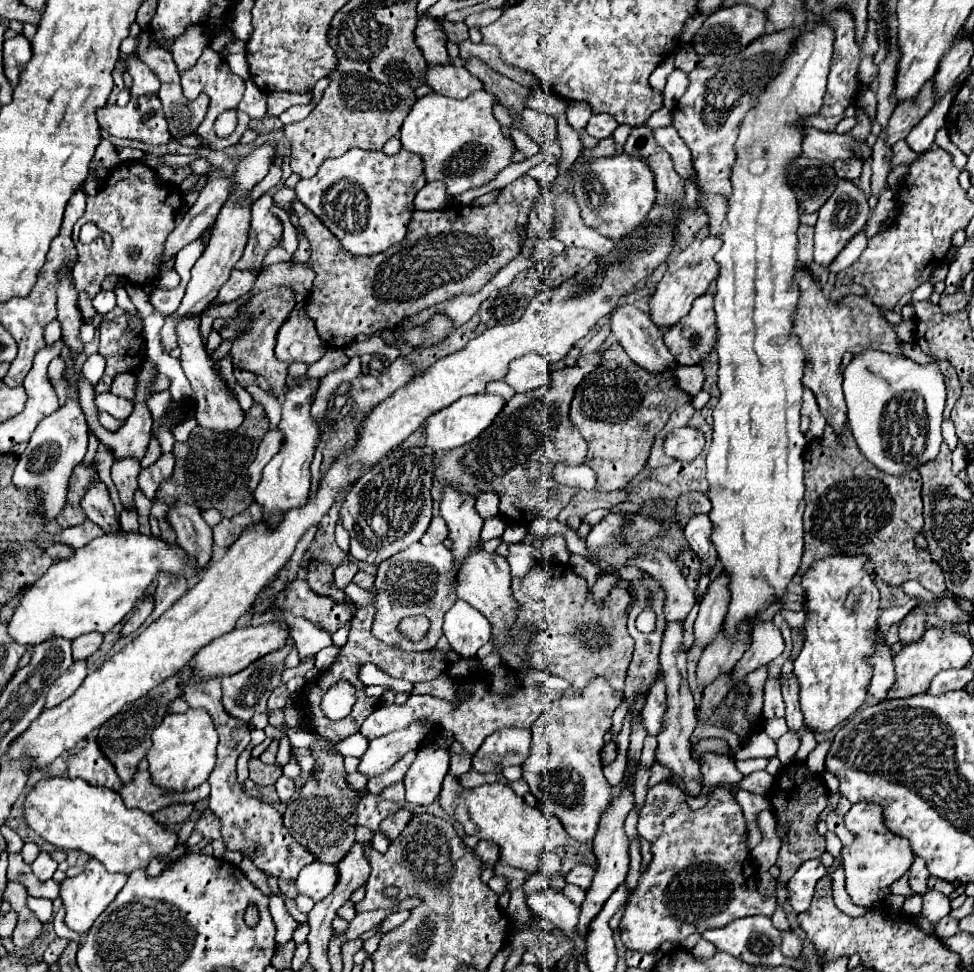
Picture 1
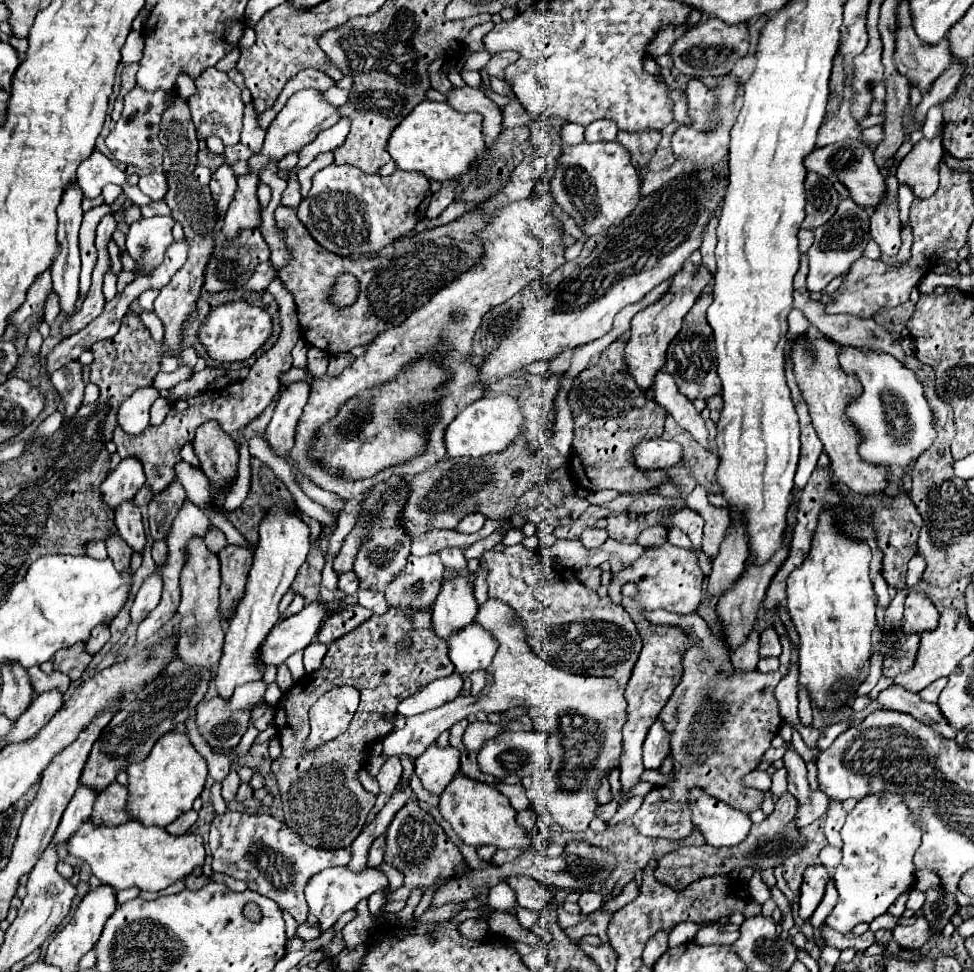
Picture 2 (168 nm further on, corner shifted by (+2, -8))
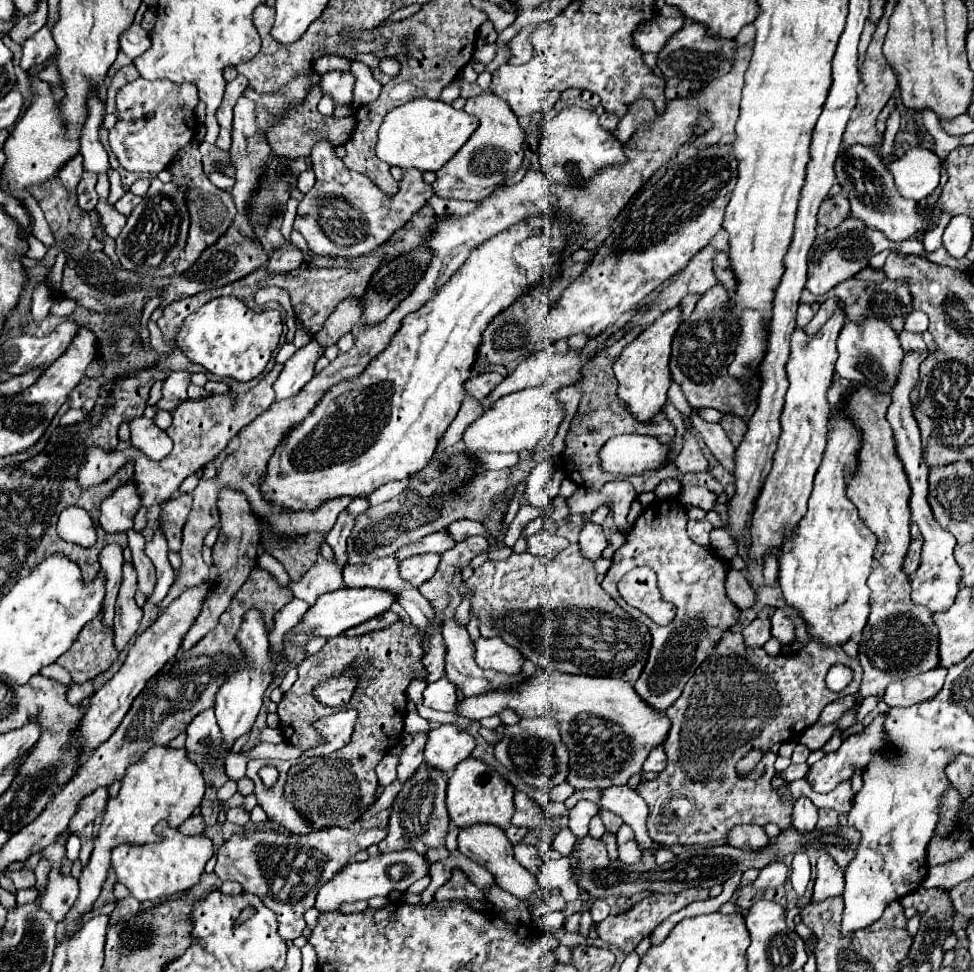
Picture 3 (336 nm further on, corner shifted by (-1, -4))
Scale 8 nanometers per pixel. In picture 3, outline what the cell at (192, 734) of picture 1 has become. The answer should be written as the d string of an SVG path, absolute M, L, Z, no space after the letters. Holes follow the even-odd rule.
M151 748L141 762L133 764L129 772L123 778L121 792L117 798L109 800L97 840L93 846L93 852L89 856L89 862L83 866L79 880L79 896L71 910L65 916L65 934L63 938L73 936L79 930L79 920L83 914L93 910L95 900L101 894L101 888L107 880L107 872L111 868L111 850L121 844L131 846L143 846L143 844L157 844L161 838L155 834L155 826L159 822L167 822L169 828L179 828L193 810L201 804L201 798L205 794L205 780L201 776L201 770L187 758L185 750L173 750L173 748Z

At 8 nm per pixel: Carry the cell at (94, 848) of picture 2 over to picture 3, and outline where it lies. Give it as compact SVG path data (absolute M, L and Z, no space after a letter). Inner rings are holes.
M159 826L159 832L163 836L161 844L147 844L145 848L121 846L111 852L113 870L117 872L119 882L129 888L137 902L159 902L167 896L193 888L205 870L207 856L213 856L213 842L203 834L185 836L179 830L165 826Z

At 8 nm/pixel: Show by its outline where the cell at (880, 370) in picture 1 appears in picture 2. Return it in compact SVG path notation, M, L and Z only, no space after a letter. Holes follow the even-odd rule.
M845 346L839 362L847 374L856 374L862 382L862 394L846 406L846 416L860 434L858 454L862 460L898 470L920 458L936 440L936 420L916 372L904 368L890 354L852 346Z

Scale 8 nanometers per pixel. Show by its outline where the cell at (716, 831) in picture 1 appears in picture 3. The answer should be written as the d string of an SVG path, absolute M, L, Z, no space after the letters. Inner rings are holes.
M689 888L685 892L679 892L679 894L651 894L647 896L645 900L641 900L639 904L635 904L629 912L625 914L619 914L619 916L609 916L605 918L599 926L597 926L597 936L609 944L615 944L619 946L625 954L633 952L637 948L637 944L643 940L643 936L651 934L653 928L657 924L661 924L667 916L671 916L673 912L689 906L691 902L695 900L707 900L707 890L699 890L699 888Z

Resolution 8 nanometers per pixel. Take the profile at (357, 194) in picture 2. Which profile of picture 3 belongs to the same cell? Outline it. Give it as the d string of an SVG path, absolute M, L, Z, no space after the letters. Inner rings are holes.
M327 140L313 144L311 148L313 172L317 176L315 186L299 202L293 228L303 234L313 254L325 258L357 258L373 248L381 246L391 234L401 228L415 212L419 212L433 196L429 184L423 182L419 170L405 170L395 196L385 196L367 176L349 170L341 158L335 156L335 146Z

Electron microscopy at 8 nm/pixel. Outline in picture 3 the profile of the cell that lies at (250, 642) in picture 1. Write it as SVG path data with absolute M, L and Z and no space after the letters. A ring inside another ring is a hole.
M341 588L341 590L335 590L335 592L329 592L329 594L323 594L315 606L311 606L303 620L293 628L289 630L289 640L295 644L295 646L303 646L307 644L313 636L325 636L325 638L333 638L333 636L339 636L343 634L345 630L357 626L357 624L363 624L371 618L377 618L381 614L385 614L391 604L397 600L397 594L391 592L391 590L379 590L379 588Z

